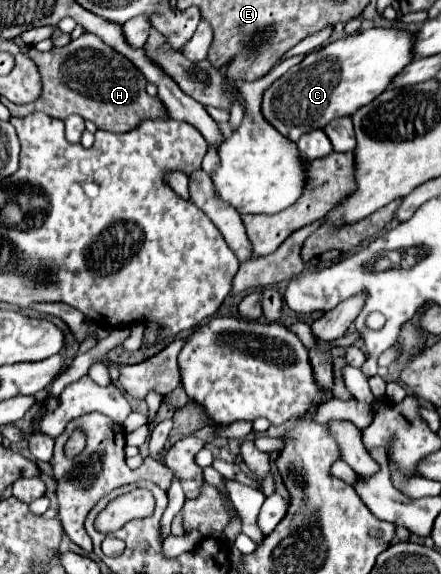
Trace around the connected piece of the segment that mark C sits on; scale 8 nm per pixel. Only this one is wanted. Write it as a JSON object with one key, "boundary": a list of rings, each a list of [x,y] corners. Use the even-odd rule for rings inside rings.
{"boundary":[[[373,27],[331,41],[291,67],[263,95],[263,117],[285,137],[297,141],[303,133],[323,129],[329,121],[351,115],[381,95],[415,59],[413,39],[405,29]]]}

